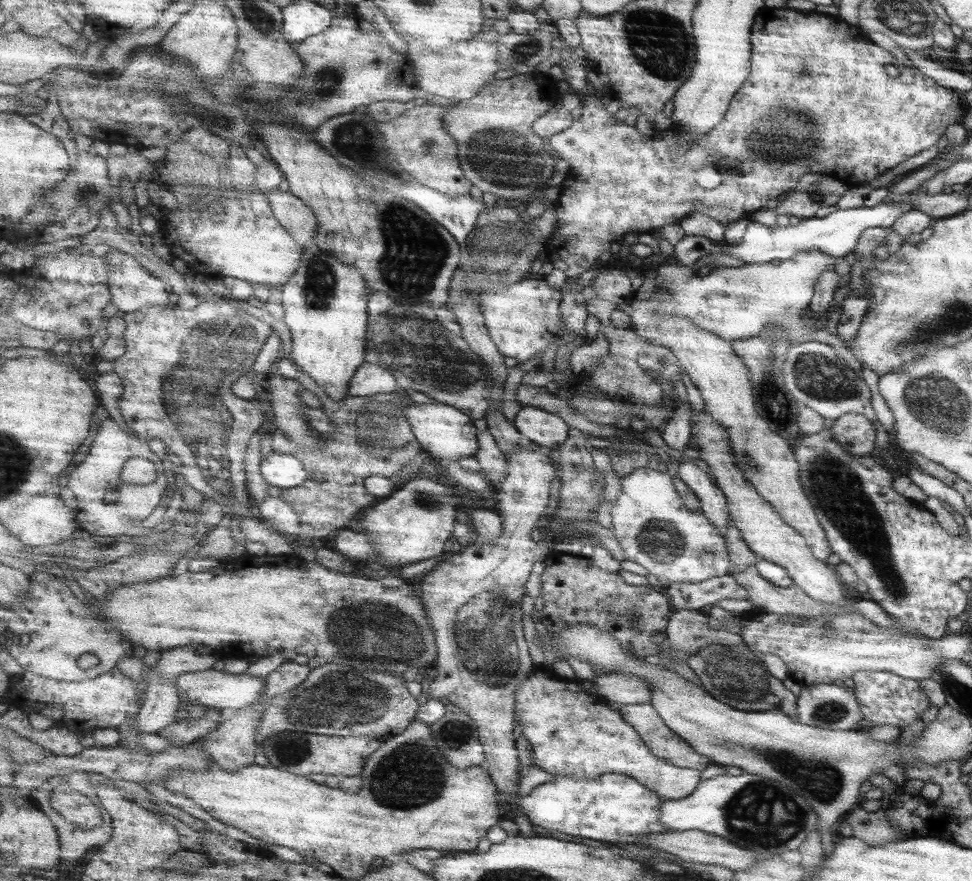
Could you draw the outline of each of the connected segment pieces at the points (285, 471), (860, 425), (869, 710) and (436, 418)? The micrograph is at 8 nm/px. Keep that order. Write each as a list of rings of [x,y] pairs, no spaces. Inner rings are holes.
[[[273,452],[263,460],[261,466],[265,480],[269,480],[271,486],[277,486],[281,490],[297,488],[303,482],[307,482],[309,472],[305,470],[305,464],[295,454],[279,454]]]
[[[843,414],[829,422],[829,432],[835,442],[851,456],[869,456],[875,448],[875,426],[869,418],[859,414]]]
[[[857,672],[853,676],[853,682],[855,682],[855,688],[853,688],[855,706],[859,708],[861,718],[867,720],[867,728],[871,730],[879,726],[891,726],[901,732],[903,728],[919,720],[927,708],[931,708],[931,702],[925,690],[921,688],[919,680],[913,682],[889,672]]]
[[[435,402],[435,404],[421,404],[421,406],[409,406],[405,408],[405,416],[411,424],[411,430],[415,432],[417,440],[429,452],[429,456],[439,460],[459,460],[463,456],[475,456],[481,450],[479,442],[479,430],[475,428],[475,420],[465,414],[461,408],[455,408],[451,404]]]

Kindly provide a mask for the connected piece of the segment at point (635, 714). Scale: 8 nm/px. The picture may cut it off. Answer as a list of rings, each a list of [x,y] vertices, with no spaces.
[[[625,704],[621,706],[621,714],[641,732],[645,742],[653,748],[653,754],[663,758],[669,764],[687,770],[705,770],[707,766],[715,764],[711,758],[699,754],[695,746],[691,746],[685,738],[673,732],[657,708],[649,704]]]

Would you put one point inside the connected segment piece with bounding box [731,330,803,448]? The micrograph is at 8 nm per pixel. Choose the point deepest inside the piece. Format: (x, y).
(764, 356)

